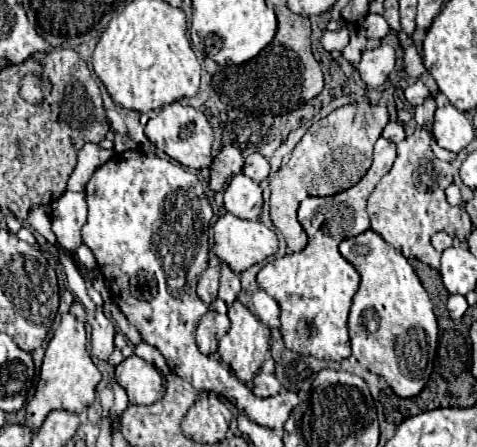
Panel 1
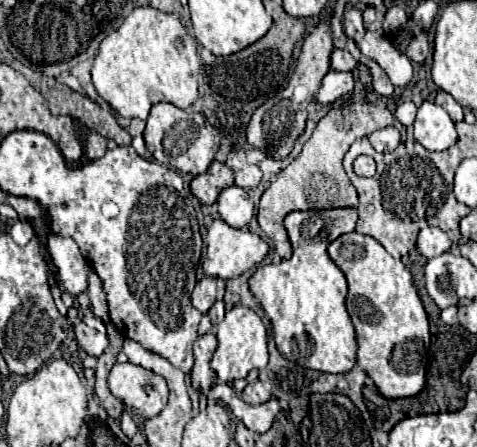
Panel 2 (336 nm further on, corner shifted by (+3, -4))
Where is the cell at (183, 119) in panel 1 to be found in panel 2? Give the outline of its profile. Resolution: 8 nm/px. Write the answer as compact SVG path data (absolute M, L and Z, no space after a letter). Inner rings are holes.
M160 102L160 104L152 106L148 122L146 122L146 130L144 130L144 140L146 140L148 152L158 162L172 166L184 174L192 174L192 176L204 174L208 170L208 166L214 160L214 154L218 152L218 146L220 146L218 132L206 122L206 118L202 114L186 112L168 102Z

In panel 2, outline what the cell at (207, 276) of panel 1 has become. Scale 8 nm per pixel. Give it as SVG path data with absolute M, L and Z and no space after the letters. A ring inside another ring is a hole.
M204 276L196 284L196 288L192 292L192 306L198 308L200 312L208 312L210 306L218 298L222 298L222 294L224 294L224 280L212 278L212 276Z

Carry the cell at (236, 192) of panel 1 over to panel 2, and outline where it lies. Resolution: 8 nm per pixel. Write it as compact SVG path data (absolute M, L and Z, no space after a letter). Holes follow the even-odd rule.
M228 186L218 196L220 218L232 228L244 228L254 216L254 202L240 186Z

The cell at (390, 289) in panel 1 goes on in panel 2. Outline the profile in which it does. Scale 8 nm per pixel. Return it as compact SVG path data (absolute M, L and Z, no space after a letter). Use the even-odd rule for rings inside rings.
M358 232L342 234L328 246L328 254L332 262L344 272L348 280L348 298L346 308L350 320L356 330L358 342L358 364L364 372L374 380L376 388L384 398L406 398L418 394L424 389L427 381L427 370L424 364L424 346L428 346L428 316L420 302L420 296L412 284L410 270L400 262L394 260L380 242L372 236L364 236Z

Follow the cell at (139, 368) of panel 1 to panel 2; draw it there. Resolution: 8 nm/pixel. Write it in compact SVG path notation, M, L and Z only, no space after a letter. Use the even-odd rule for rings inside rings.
M116 364L112 370L110 370L110 376L108 376L108 386L110 386L110 392L122 400L124 408L132 414L138 414L142 418L152 418L152 416L158 416L164 406L168 404L168 386L166 386L166 380L142 366L136 366L136 364Z

